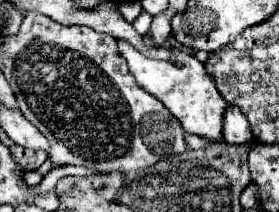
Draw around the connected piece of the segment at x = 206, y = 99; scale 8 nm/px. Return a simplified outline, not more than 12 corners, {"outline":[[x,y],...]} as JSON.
{"outline":[[119,41],[131,75],[187,133],[223,141],[227,101],[203,63],[141,55]]}

